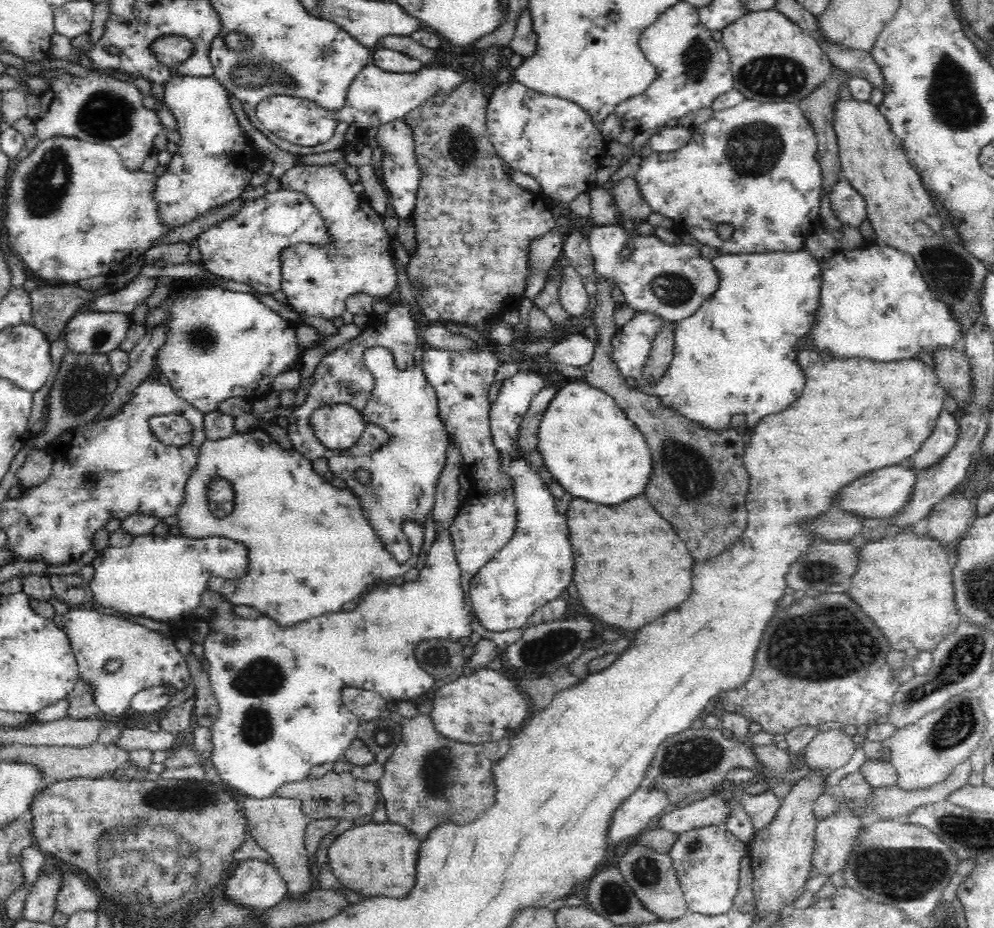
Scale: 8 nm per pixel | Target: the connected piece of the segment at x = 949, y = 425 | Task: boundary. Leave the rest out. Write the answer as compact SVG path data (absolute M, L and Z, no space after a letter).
M944 407L930 438L926 439L926 444L904 464L908 464L908 467L917 471L935 465L954 448L959 437L959 430L959 419Z

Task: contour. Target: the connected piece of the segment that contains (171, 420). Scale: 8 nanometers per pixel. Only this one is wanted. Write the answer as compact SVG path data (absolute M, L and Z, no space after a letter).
M184 415L153 416L148 422L156 438L166 445L184 446L192 442L192 425Z

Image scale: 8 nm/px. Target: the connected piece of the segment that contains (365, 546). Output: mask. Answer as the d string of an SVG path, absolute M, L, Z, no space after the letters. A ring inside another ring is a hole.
M235 432L232 436L207 441L201 446L197 465L188 482L181 510L176 514L179 523L174 532L195 539L226 537L240 541L250 552L250 570L238 580L212 577L208 589L218 592L234 605L254 607L280 626L294 626L298 622L340 612L342 606L356 596L360 596L368 584L380 584L396 576L404 576L415 567L418 554L424 542L424 525L404 520L401 524L407 545L411 547L408 561L398 562L370 528L364 517L361 502L349 488L336 489L331 481L313 469L311 460L295 449L280 447L280 442L272 439L267 432ZM214 478L224 478L230 482L236 496L234 511L227 517L218 519L208 507L208 486Z

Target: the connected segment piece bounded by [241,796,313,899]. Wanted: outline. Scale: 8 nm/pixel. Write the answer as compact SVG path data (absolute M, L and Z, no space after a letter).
M244 797L242 809L248 819L248 834L269 853L274 866L286 881L286 897L297 899L312 890L310 857L305 847L305 832L311 819L302 811L300 801L294 798L251 798Z

